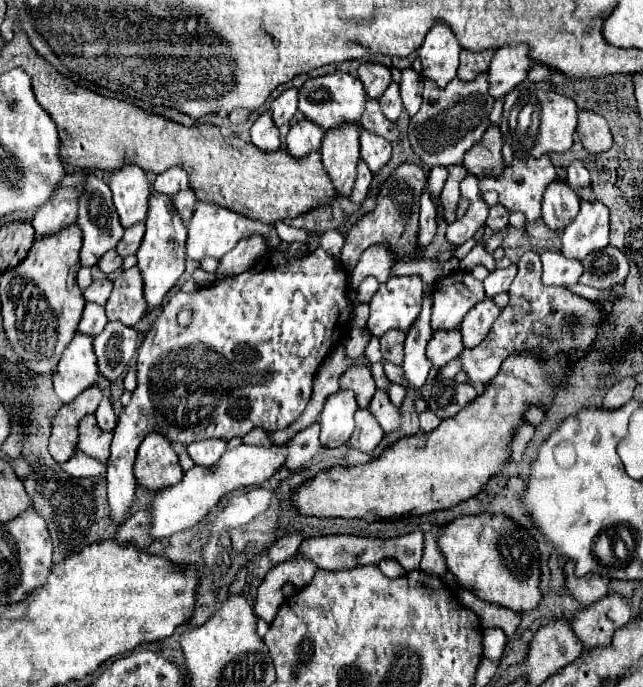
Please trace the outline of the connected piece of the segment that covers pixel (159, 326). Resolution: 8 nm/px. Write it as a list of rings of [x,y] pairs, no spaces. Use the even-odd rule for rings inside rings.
[[[322,248],[312,250],[302,260],[286,260],[274,250],[258,260],[254,268],[234,278],[222,278],[210,288],[200,288],[194,294],[176,292],[156,318],[152,340],[148,336],[138,350],[138,388],[134,390],[130,404],[122,408],[124,414],[120,412],[114,428],[106,472],[108,502],[114,524],[124,520],[132,506],[136,488],[136,450],[148,432],[160,432],[170,442],[188,446],[204,438],[242,438],[252,428],[288,428],[304,412],[312,394],[316,368],[330,348],[346,338],[350,320],[352,304],[348,300],[348,274],[342,266],[334,264],[332,256]],[[184,308],[190,308],[194,314],[188,326],[180,326],[176,320],[178,312]]]

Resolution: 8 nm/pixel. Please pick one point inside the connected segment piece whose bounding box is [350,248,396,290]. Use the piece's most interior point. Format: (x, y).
(374, 262)

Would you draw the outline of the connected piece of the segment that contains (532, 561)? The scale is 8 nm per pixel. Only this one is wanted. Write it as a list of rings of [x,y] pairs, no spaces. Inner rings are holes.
[[[504,514],[460,516],[442,526],[438,548],[446,560],[448,572],[460,588],[470,590],[480,600],[524,612],[540,602],[538,578],[540,558],[534,540]]]

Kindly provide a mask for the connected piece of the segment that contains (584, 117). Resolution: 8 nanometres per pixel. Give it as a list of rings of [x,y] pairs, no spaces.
[[[580,112],[578,138],[590,154],[606,152],[612,146],[612,134],[610,134],[608,122],[596,112]]]

